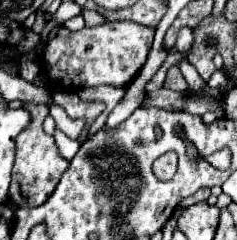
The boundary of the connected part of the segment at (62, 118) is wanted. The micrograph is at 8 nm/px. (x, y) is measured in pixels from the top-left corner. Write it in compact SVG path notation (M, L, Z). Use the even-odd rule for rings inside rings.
M50 102L48 108L50 108L50 116L56 120L56 128L62 130L68 138L74 138L76 140L78 134L82 132L82 128L85 126L84 120L72 120L72 118L68 118L68 114L58 104L54 104L54 102Z

